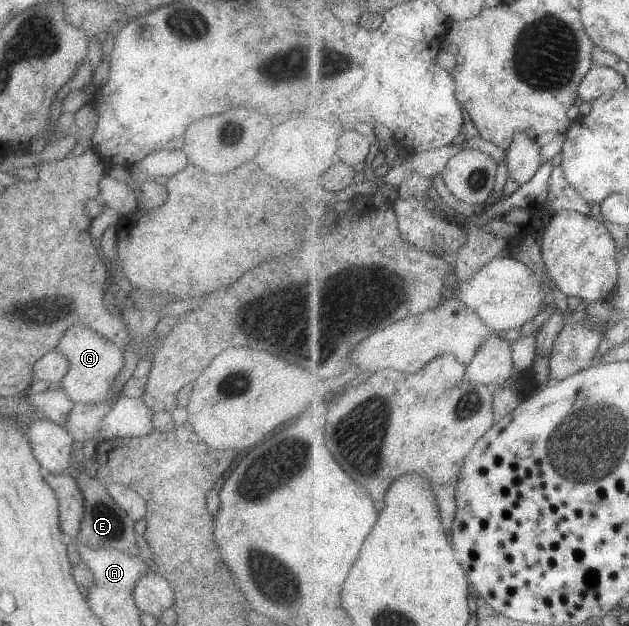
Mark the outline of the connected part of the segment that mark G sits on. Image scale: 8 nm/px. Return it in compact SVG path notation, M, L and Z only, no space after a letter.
M79 323L68 326L63 331L54 350L66 356L68 371L58 386L68 394L74 404L91 404L111 396L109 387L123 366L123 351L114 342L87 325Z

